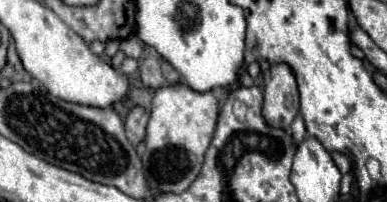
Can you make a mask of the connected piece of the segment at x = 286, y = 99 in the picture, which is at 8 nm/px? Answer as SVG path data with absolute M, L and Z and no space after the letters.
M271 65L265 71L265 93L263 93L263 119L277 129L289 129L295 115L299 113L299 93L295 75L289 65Z

